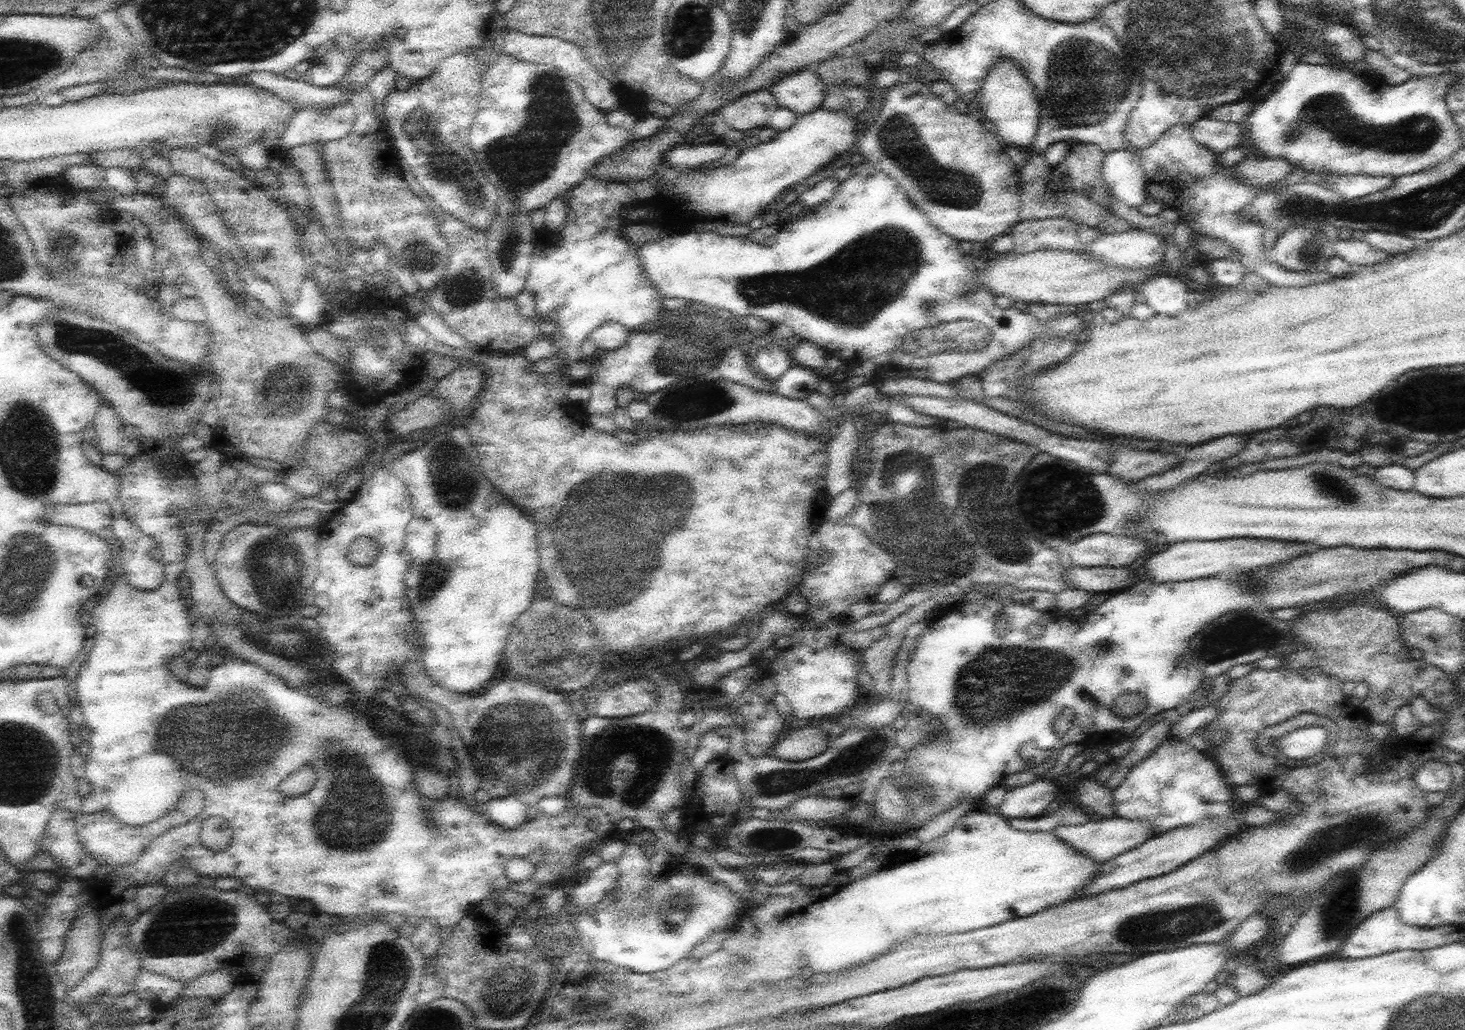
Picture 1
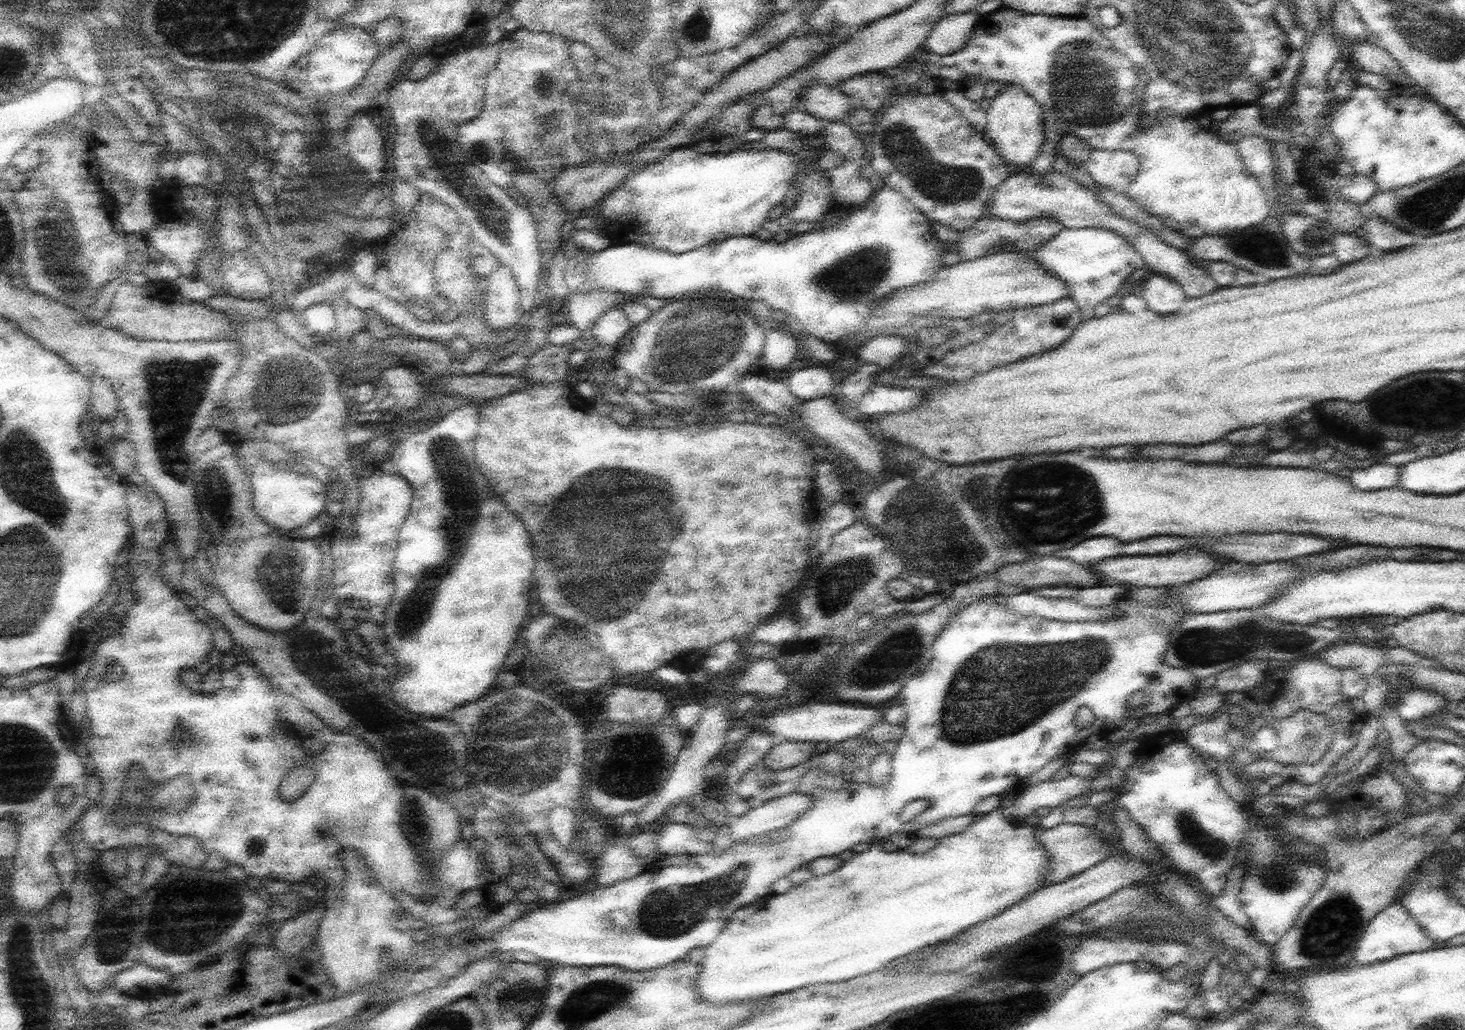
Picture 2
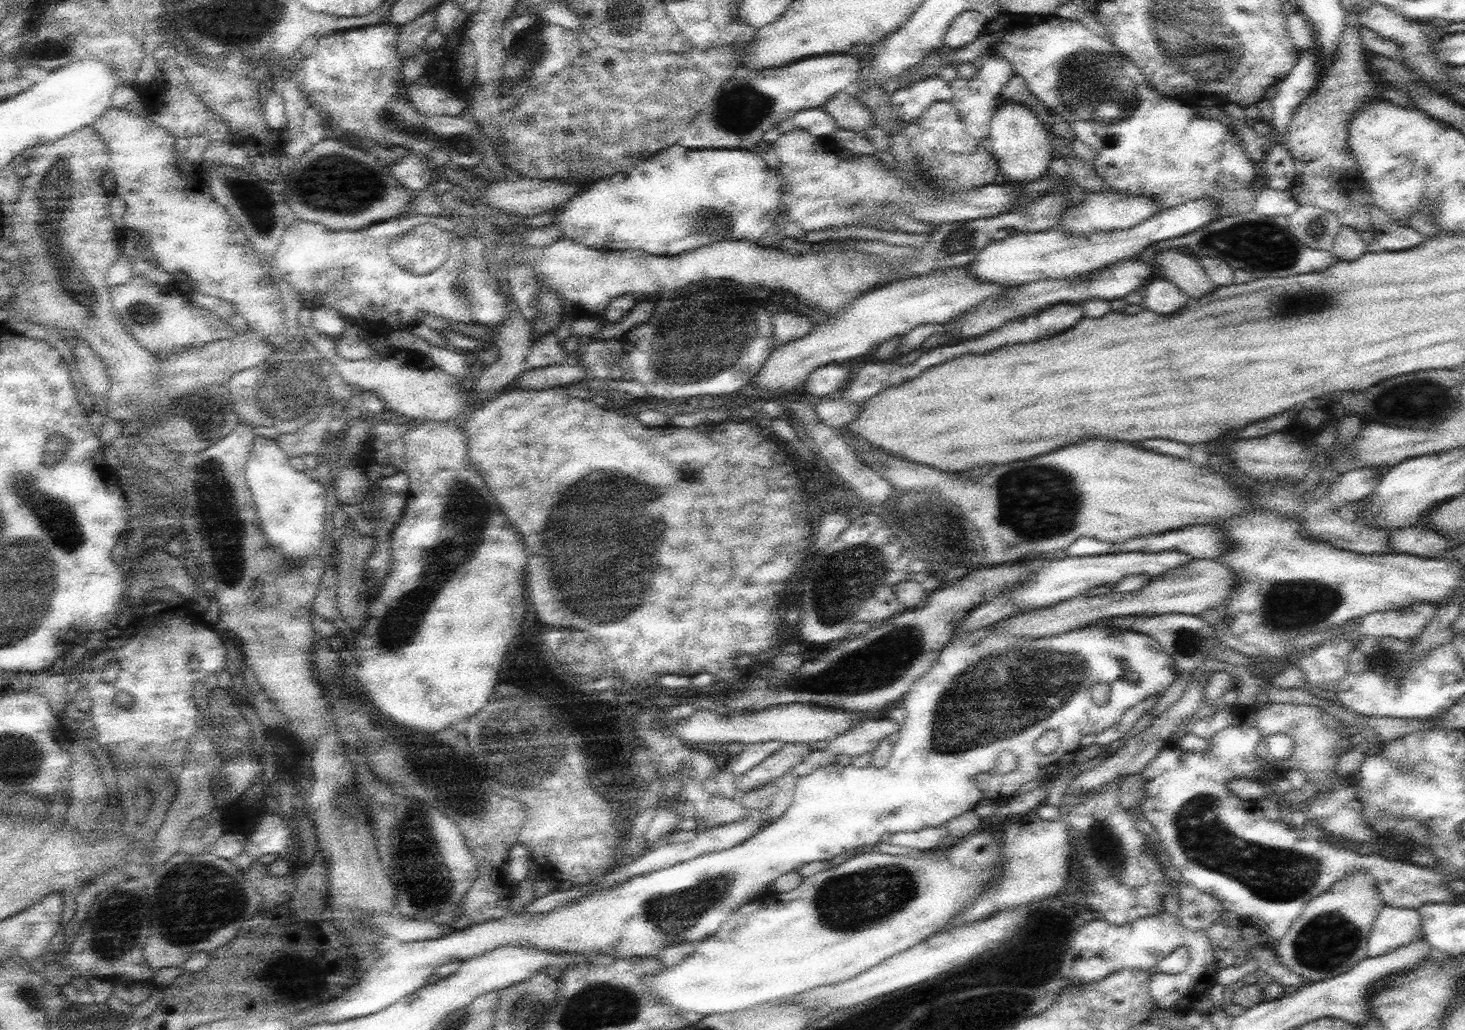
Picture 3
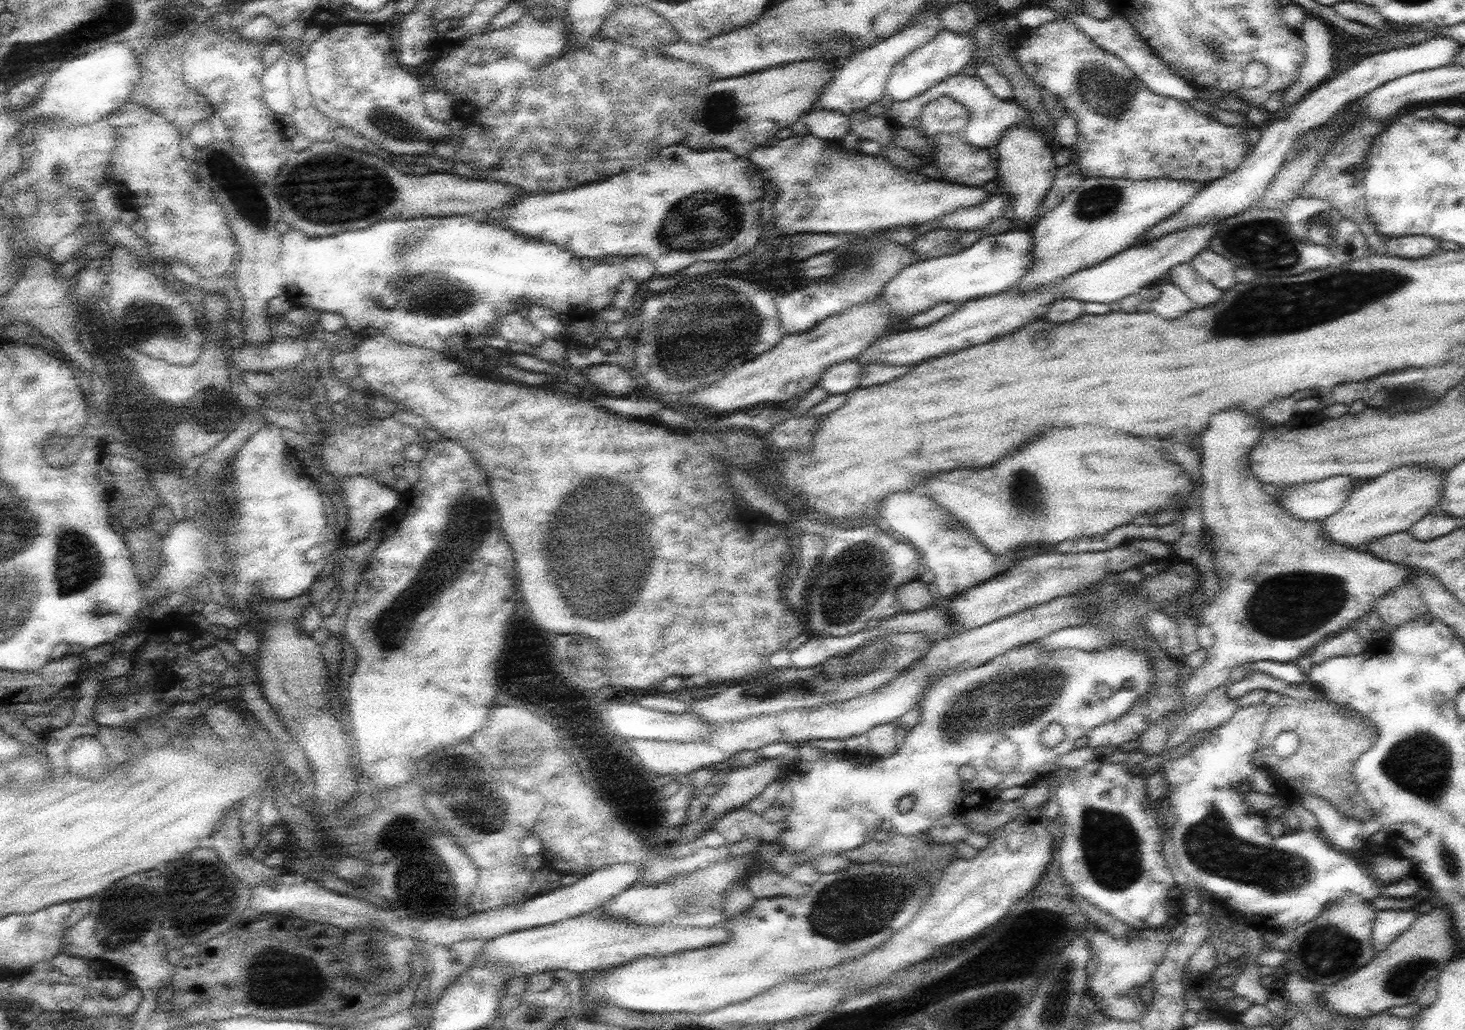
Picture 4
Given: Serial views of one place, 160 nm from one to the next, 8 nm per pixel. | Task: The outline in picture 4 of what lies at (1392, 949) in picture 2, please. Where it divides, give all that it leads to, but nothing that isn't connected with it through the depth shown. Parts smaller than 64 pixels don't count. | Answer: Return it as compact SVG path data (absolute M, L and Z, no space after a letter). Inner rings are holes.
M1408 908L1377 911L1372 935L1372 944L1376 955L1385 951L1398 936L1415 923L1418 917L1417 910L1409 910Z

